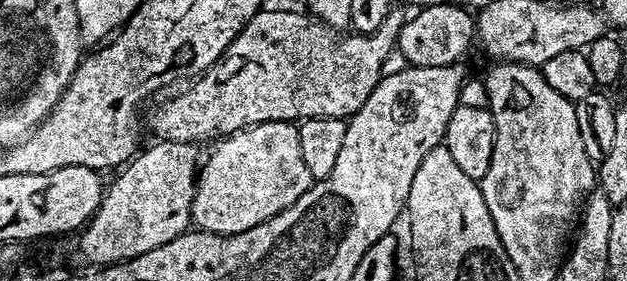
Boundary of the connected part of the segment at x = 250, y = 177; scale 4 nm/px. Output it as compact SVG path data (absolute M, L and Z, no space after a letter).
M260 122L256 126L250 126L246 130L238 130L235 134L227 135L223 140L217 141L217 145L212 150L212 155L208 159L203 159L202 165L198 170L196 180L196 191L192 197L192 216L191 221L197 222L199 229L206 234L237 234L238 232L246 232L250 228L254 228L258 224L262 224L266 220L270 220L274 216L278 216L278 212L282 212L286 208L290 208L296 201L308 191L313 184L314 179L310 176L310 168L306 168L306 160L302 160L302 144L300 143L300 131L293 123L290 122Z

